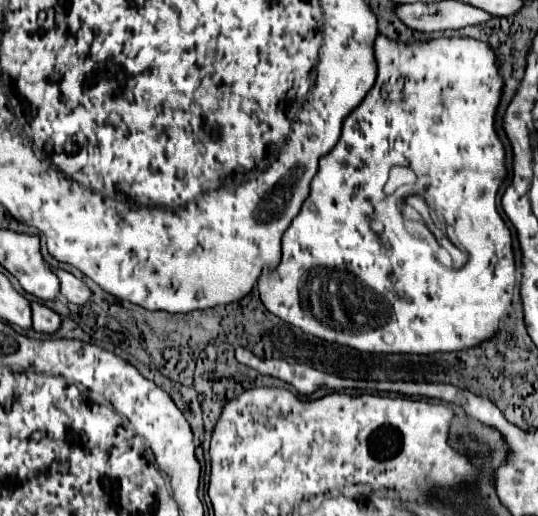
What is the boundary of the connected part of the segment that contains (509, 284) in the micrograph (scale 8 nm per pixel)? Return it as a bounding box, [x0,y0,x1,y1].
[258,36,516,354]

